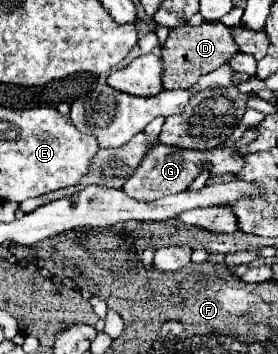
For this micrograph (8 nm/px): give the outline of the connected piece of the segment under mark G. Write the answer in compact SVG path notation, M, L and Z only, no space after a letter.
M257 125L249 127L233 145L227 147L215 147L209 151L191 151L191 149L181 149L181 147L173 147L173 145L163 145L159 143L157 147L151 147L145 155L145 159L141 161L141 167L127 179L125 183L125 191L129 197L137 199L137 201L157 201L165 195L173 195L173 193L181 193L189 187L189 183L203 171L209 169L211 177L219 177L219 175L227 175L227 173L237 173L243 167L241 157L237 157L237 151L245 145L249 145L251 141L257 139Z

